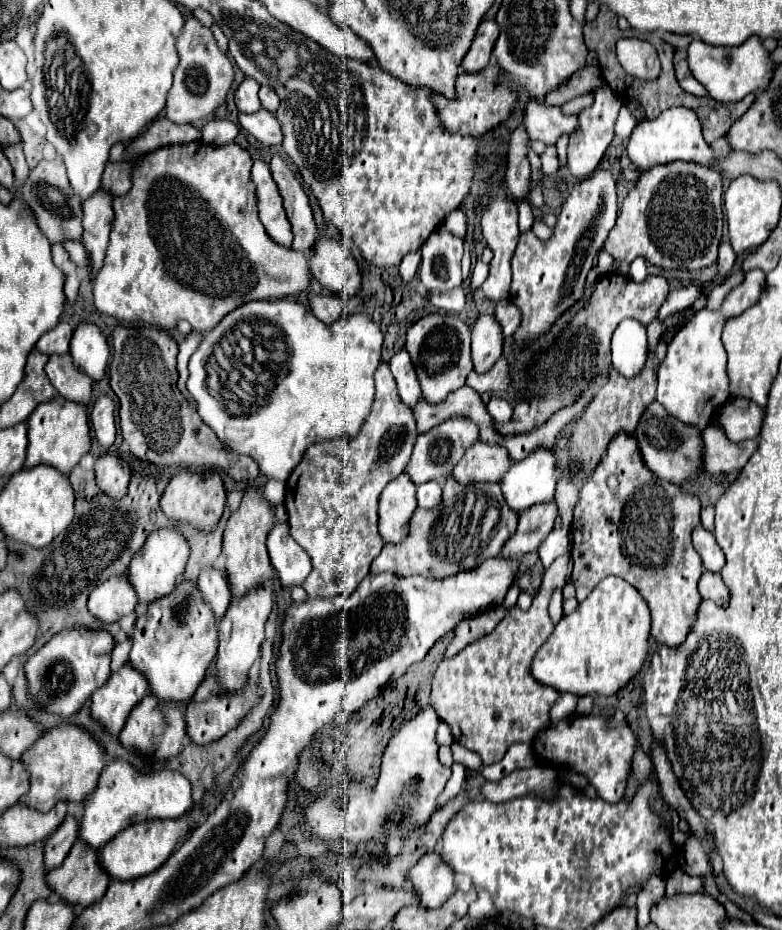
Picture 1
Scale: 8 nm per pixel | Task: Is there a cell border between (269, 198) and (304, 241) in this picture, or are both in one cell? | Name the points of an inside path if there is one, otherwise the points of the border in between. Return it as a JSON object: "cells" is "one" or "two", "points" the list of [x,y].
{"cells":"two","points":[[269,164],[271,177],[274,177],[275,185],[278,185],[279,193],[283,198],[284,210],[291,224],[294,235],[292,247]]}

